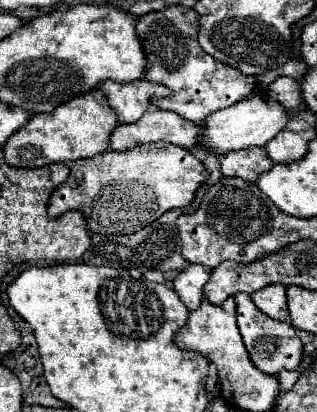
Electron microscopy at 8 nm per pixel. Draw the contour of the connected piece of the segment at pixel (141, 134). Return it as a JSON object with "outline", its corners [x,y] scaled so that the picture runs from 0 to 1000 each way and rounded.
{"outline":[[[470,265],[432,299],[375,299],[350,323],[350,362],[388,367],[457,347],[527,342],[584,362],[615,362],[634,303],[565,284],[546,269]]]}

